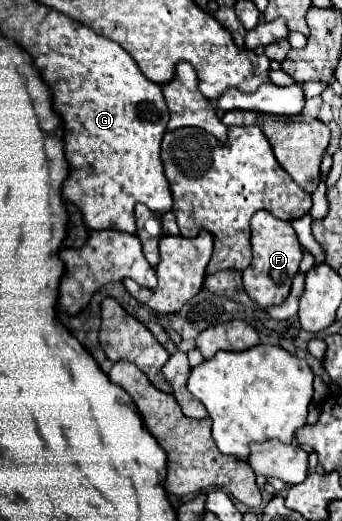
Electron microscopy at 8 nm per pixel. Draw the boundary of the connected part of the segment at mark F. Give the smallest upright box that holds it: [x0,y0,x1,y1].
[243,211,303,309]

